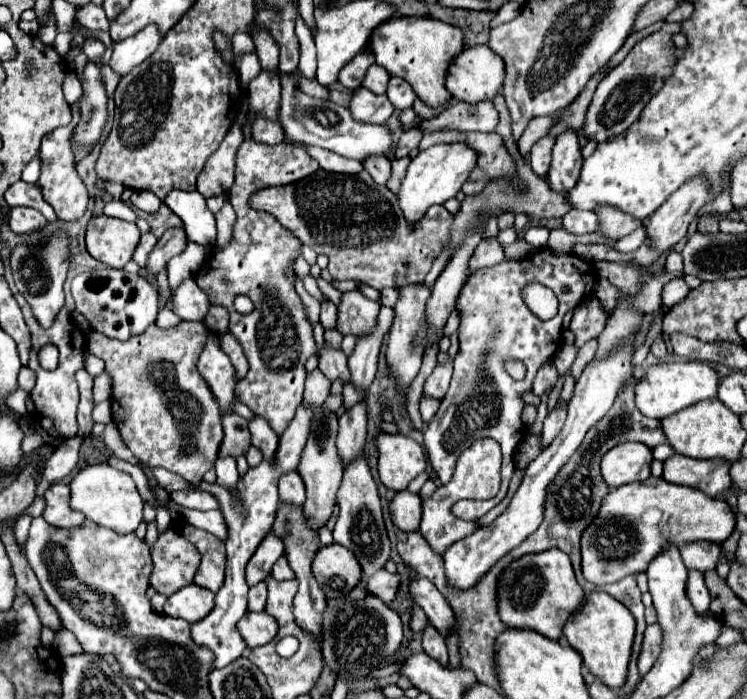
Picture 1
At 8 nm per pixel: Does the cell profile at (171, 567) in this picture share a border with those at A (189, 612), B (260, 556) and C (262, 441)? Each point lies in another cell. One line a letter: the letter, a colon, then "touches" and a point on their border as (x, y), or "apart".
A: touches (180, 588)
B: apart
C: apart

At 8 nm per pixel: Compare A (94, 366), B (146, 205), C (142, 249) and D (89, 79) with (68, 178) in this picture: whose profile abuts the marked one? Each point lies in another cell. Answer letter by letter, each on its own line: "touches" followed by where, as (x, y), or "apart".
A: apart
B: apart
C: apart
D: touches (75, 122)

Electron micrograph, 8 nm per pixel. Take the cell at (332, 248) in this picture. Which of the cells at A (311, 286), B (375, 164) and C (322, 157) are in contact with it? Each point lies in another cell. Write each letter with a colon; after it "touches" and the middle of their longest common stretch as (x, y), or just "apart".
A: apart
B: touches (373, 179)
C: touches (341, 172)

